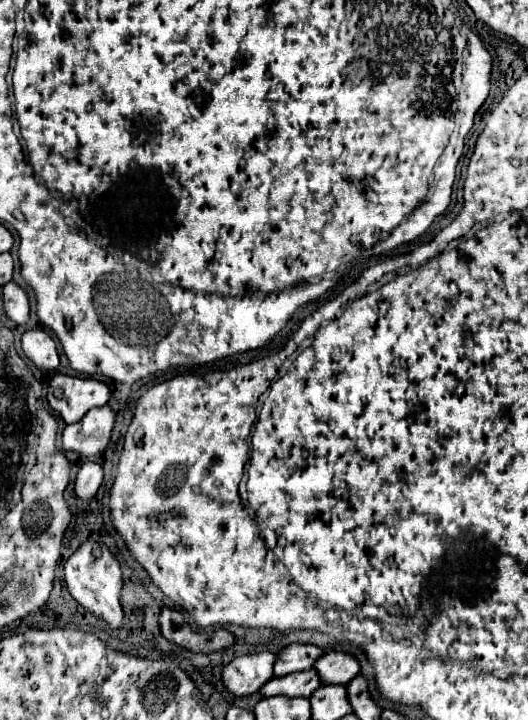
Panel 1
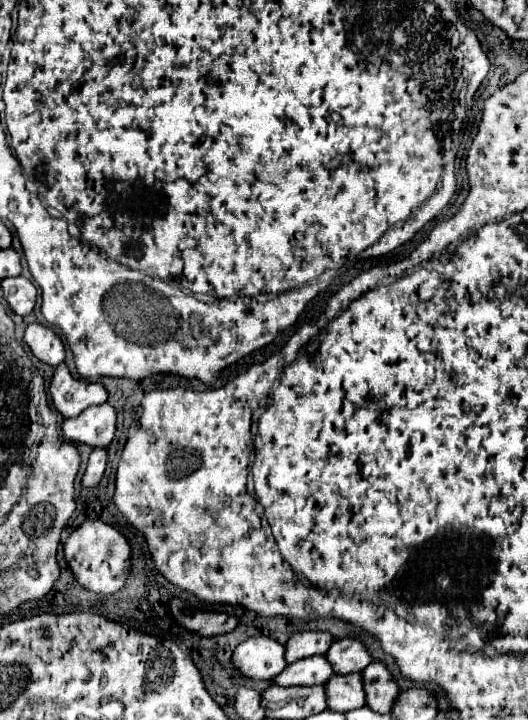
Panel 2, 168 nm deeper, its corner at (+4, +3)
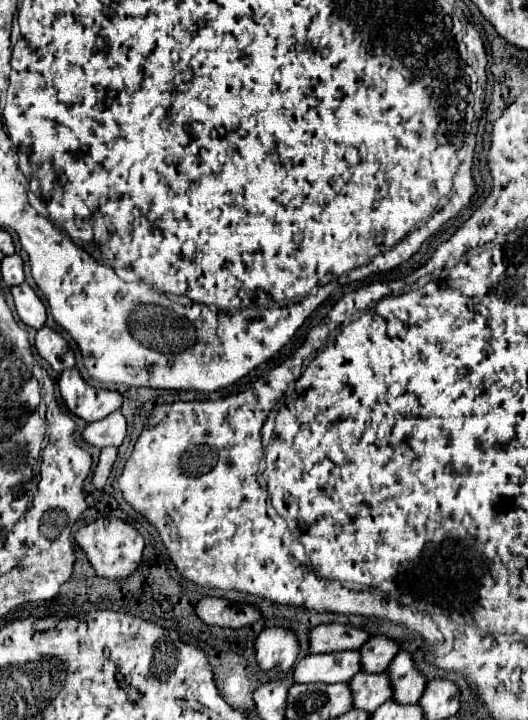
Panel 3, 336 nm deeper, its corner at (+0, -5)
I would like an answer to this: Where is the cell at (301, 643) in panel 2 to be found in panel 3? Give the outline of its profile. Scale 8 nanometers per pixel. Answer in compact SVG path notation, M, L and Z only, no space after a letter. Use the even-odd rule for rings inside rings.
M322 624L310 632L308 654L358 650L366 640L368 634L358 628L350 628L342 624Z

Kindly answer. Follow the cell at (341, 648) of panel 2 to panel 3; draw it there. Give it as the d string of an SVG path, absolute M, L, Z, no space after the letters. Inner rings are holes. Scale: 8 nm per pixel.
M372 636L368 642L362 644L360 652L360 666L362 672L380 674L388 668L390 660L398 652L398 644L386 636Z

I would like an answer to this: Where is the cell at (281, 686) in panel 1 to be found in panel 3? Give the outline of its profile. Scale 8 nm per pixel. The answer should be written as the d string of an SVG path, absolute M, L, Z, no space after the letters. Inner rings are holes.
M344 650L336 654L322 654L322 656L306 656L294 666L294 682L338 684L338 682L350 680L356 672L360 672L360 660L356 650Z

